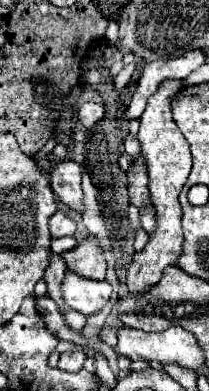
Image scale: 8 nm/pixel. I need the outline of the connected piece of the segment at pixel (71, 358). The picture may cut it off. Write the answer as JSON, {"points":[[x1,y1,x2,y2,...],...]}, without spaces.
{"points":[[69,350,61,354,59,368,65,372,79,372,83,368,83,362,85,362,85,354,81,350]]}

